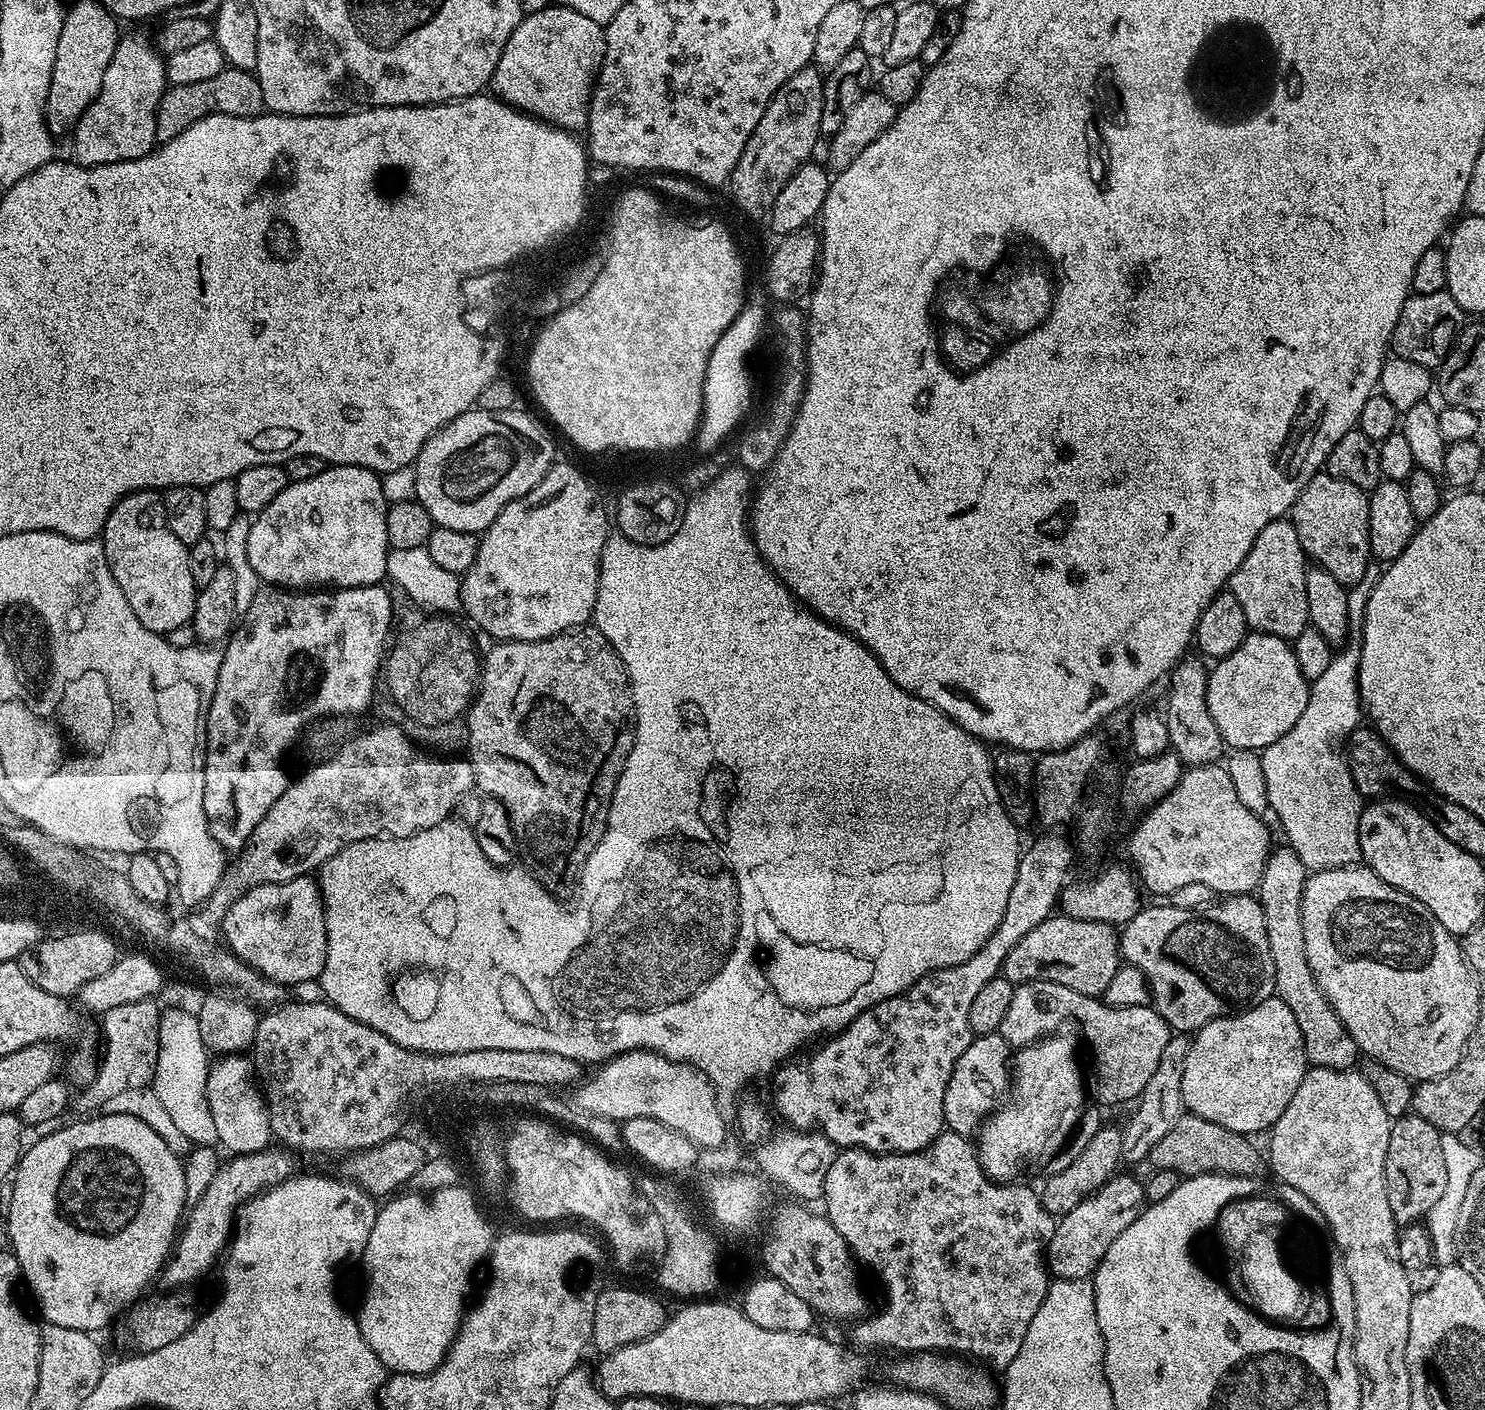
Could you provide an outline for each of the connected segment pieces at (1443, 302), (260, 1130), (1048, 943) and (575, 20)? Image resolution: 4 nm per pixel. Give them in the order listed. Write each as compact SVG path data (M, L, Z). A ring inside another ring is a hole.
M1447 290L1434 294L1409 295L1402 306L1402 314L1398 314L1391 347L1395 355L1410 358L1410 362L1418 362L1433 370L1439 369L1452 349L1452 343L1459 336L1465 320L1466 313L1458 306L1458 302L1454 302Z
M224 1054L211 1065L206 1082L206 1098L214 1116L219 1147L229 1148L229 1153L245 1156L261 1152L273 1139L268 1113L268 1101L264 1099L258 1073L251 1059L244 1054Z
M1053 914L1046 922L1034 926L1034 930L1006 954L1002 975L1013 985L1025 984L1027 980L1045 980L1058 982L1058 986L1070 986L1070 990L1078 990L1083 996L1100 998L1120 967L1120 933L1113 925Z
M546 6L537 12L530 12L521 20L520 25L510 34L502 58L492 75L491 91L514 108L527 112L537 120L564 128L570 133L580 134L588 126L588 107L592 101L592 92L596 89L596 76L604 61L604 28L593 22L578 10Z

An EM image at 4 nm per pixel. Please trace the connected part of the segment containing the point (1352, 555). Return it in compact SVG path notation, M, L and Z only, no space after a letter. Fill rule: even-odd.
M1321 470L1304 487L1290 513L1305 557L1313 565L1334 574L1334 578L1346 586L1358 583L1368 572L1368 560L1373 559L1368 497L1365 489L1345 482L1343 478L1334 478L1327 470Z

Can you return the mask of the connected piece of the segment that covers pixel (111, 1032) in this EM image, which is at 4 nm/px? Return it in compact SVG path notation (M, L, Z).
M150 998L139 1000L138 1002L111 1007L110 1010L102 1014L102 1020L104 1020L104 1056L101 1055L95 1079L90 1085L85 1085L80 1090L82 1092L77 1097L75 1095L72 1102L75 1110L82 1113L85 1118L97 1113L107 1099L127 1090L147 1086L154 1079L159 1048L159 1020L162 1013L161 1009L157 1008L154 1003L156 1002Z

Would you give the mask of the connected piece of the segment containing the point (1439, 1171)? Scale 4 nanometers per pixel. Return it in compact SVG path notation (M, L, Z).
M1409 1114L1395 1117L1390 1130L1390 1146L1386 1150L1386 1202L1390 1202L1390 1214L1394 1214L1397 1225L1412 1224L1415 1220L1423 1221L1431 1208L1440 1203L1440 1199L1448 1193L1448 1171L1446 1158L1442 1154L1442 1133L1426 1118Z

